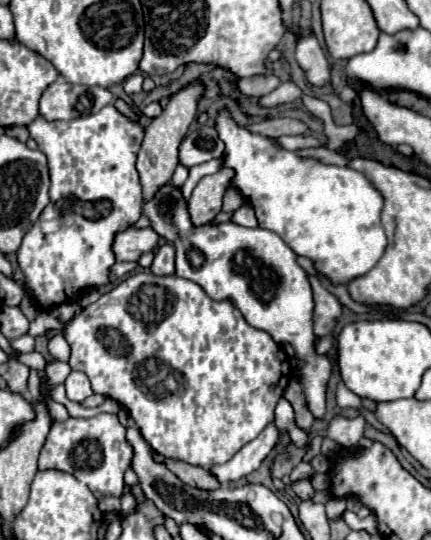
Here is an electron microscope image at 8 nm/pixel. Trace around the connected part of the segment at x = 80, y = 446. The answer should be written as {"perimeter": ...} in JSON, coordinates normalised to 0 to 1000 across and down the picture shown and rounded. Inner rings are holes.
{"perimeter":[[[227,765],[209,776],[158,776],[148,783],[121,783],[111,813],[93,839],[93,869],[139,869],[167,876],[186,894],[195,894],[223,924],[237,920],[283,920],[283,946],[311,946],[306,913],[283,917],[288,906],[288,872],[302,865],[311,835],[292,817],[292,791],[278,787],[274,769]]]}

